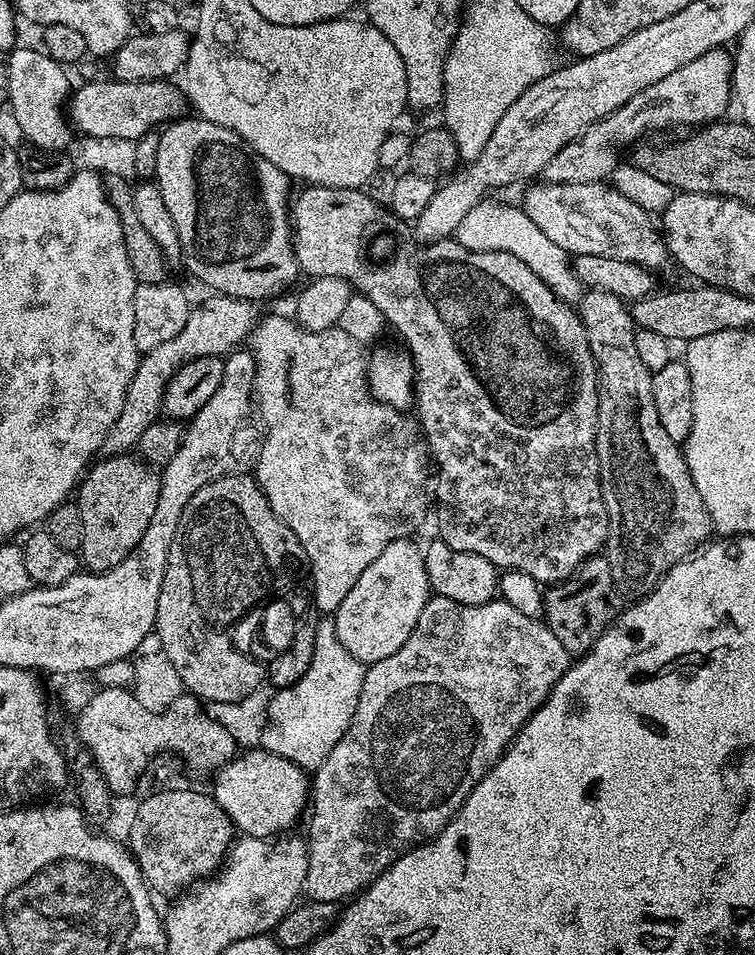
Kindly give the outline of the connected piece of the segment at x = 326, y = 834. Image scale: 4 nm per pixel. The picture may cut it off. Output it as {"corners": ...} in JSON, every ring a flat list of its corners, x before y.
{"corners":[[433,595,402,647,390,658,367,665,358,710,338,746,326,754,311,777,307,899,347,901,377,880,404,852,433,840,466,802,470,790,497,764,520,727,539,710,569,663,566,646,554,638,547,623,514,610,510,602,497,598,482,606,466,606]]}

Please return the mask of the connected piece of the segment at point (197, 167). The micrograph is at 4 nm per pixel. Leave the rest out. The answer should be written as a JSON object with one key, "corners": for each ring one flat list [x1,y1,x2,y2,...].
{"corners":[[181,118,165,127,160,132,158,142,158,158,156,159,156,175,154,182,162,194,162,202,166,202,166,210,170,210,170,218,174,218,174,230,178,230,178,242,182,246,184,255,183,267,188,267,202,283,208,288,213,288,213,293,222,296,232,296,238,299,261,302,267,296,283,290,287,284,292,284,296,276,301,275,300,263,296,260,296,252,292,248,292,226,290,223,290,192,288,196,288,184,290,178,274,162,266,162,262,154,258,154,249,146,234,130,226,130,209,120,199,118]]}

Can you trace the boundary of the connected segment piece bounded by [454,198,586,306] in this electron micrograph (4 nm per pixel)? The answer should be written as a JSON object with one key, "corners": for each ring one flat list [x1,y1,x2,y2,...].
{"corners":[[492,199,481,200,478,206,474,206,474,210,466,213,466,218,458,222,454,239,462,246,466,246,468,252,514,254,514,258,526,262,526,266,530,266,530,270,534,270,534,274,538,274,538,278,542,278,542,282,550,286,550,290,559,300,565,300,573,306,579,305,586,289,574,274,569,253,564,252,562,246,550,242,550,238,546,238,546,234,538,230,538,226,534,226,534,221,524,212,523,207,516,205,515,208,512,204,499,204]]}

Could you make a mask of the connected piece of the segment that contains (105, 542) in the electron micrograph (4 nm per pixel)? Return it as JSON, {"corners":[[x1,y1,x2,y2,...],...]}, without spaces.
{"corners":[[136,454,107,456,85,471,74,502,82,510,82,546,78,556,89,573,108,572,142,542,150,517,158,510,161,473]]}

